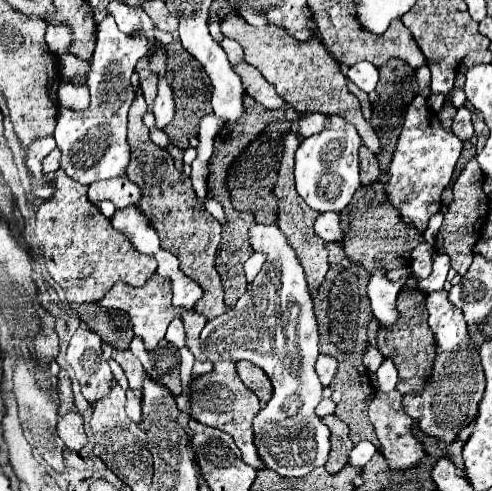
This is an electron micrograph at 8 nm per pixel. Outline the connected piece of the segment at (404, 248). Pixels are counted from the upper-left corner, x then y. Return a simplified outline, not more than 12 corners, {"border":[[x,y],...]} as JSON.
{"border":[[372,184],[338,214],[346,256],[410,266],[424,240]]}

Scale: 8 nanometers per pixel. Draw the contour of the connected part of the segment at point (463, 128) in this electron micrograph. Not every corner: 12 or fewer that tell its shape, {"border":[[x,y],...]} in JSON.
{"border":[[458,108],[452,132],[462,140],[474,134],[470,110]]}

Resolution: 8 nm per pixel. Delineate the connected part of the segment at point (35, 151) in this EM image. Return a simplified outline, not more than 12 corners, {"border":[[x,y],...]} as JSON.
{"border":[[54,136],[34,138],[24,152],[28,170],[42,176],[42,160],[56,148]]}

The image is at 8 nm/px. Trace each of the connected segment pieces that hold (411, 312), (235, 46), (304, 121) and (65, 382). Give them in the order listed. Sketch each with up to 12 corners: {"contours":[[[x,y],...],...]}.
{"contours":[[[400,290],[398,324],[378,350],[398,368],[398,390],[430,378],[434,336],[422,290]],[[222,38],[230,64],[244,60],[242,48],[230,38]],[[306,114],[298,120],[300,136],[318,134],[326,122],[324,114]],[[66,370],[58,374],[60,414],[74,410],[72,384]]]}

